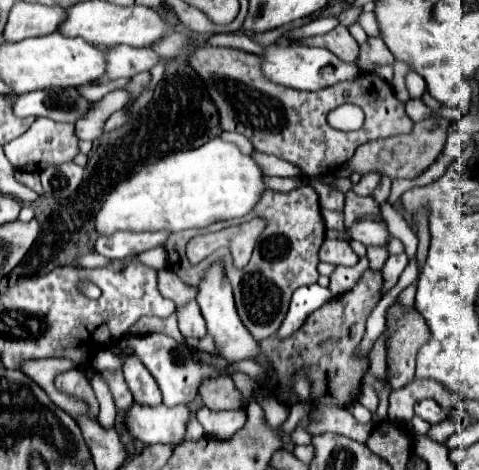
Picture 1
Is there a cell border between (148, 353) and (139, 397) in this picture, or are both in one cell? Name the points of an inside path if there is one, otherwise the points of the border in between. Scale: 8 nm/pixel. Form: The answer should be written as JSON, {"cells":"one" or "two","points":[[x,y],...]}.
{"cells":"two","points":[[134,354],[138,356],[141,363],[150,371],[153,379],[158,383],[163,403]]}

